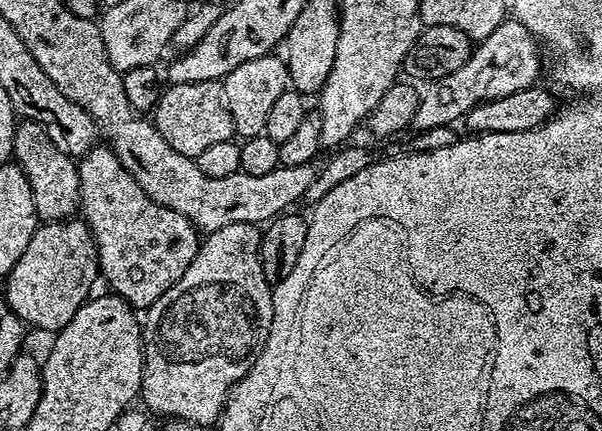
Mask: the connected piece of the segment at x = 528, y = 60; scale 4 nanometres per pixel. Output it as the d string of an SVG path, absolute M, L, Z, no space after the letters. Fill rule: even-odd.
M513 19L502 21L500 27L496 27L496 31L488 35L488 39L473 46L468 63L464 63L464 67L452 71L452 75L444 75L444 79L429 82L421 90L413 128L421 131L441 125L453 126L461 122L466 113L480 103L531 88L538 77L538 48L538 38L532 36L528 27L524 27L524 23Z

